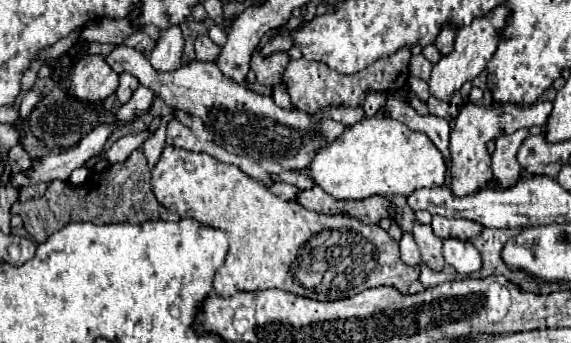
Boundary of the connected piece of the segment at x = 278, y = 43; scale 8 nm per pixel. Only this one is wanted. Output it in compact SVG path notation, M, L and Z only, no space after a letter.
M278 35L263 46L261 53L268 57L274 52L287 52L292 46L293 42L288 35Z

